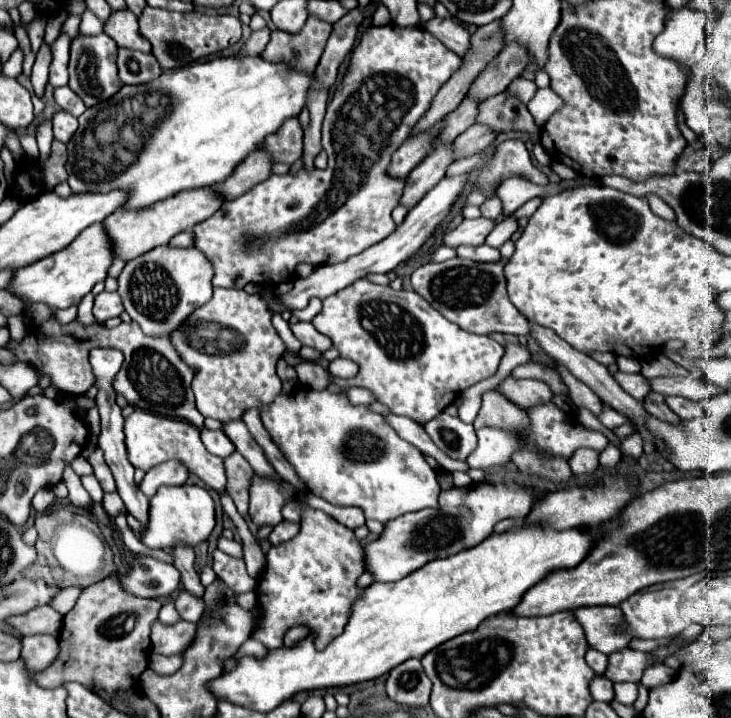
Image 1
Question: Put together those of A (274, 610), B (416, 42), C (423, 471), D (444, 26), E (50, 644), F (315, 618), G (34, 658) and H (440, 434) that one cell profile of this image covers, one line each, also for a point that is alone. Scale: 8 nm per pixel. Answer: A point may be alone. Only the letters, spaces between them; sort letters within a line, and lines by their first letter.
A F
B
C
D
E G
H

